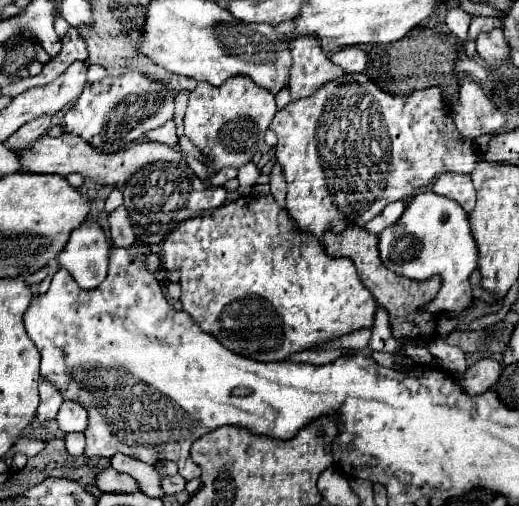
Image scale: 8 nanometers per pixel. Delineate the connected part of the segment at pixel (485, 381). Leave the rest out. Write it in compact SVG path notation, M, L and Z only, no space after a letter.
M482 358L478 360L474 366L470 366L466 370L464 376L460 376L460 386L472 394L480 394L486 392L488 388L492 388L498 378L502 374L502 364L494 358Z

